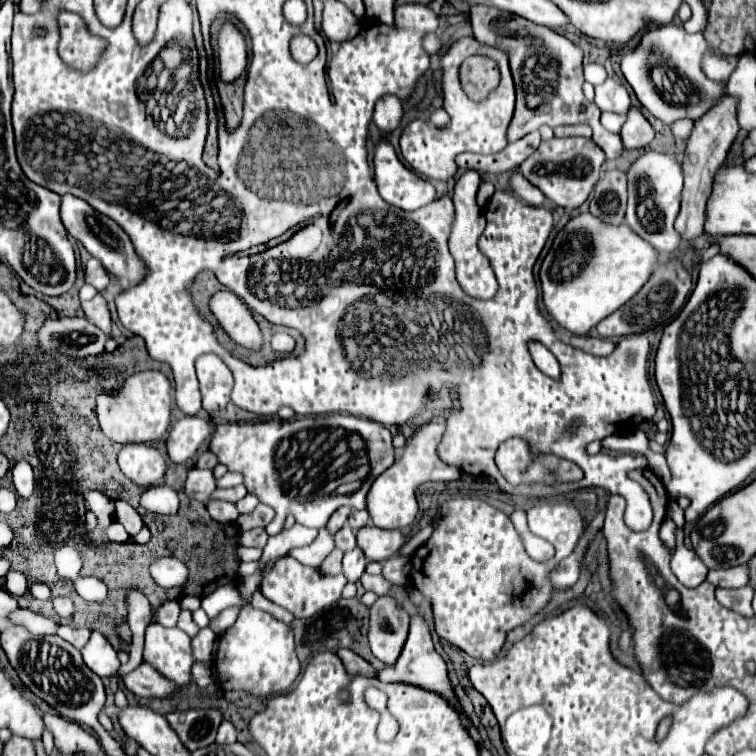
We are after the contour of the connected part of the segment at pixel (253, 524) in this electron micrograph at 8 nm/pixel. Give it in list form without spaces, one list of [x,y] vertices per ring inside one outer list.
[[[259,504],[249,516],[239,516],[237,524],[241,530],[251,530],[251,528],[265,528],[271,520],[275,518],[275,512],[267,504]]]

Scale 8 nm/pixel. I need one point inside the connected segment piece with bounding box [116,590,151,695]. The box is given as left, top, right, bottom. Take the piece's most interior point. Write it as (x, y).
(139, 612)

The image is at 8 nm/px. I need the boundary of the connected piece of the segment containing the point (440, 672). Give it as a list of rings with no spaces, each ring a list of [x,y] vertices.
[[[415,614],[411,616],[411,628],[409,628],[409,638],[403,646],[401,656],[397,658],[397,662],[393,666],[385,666],[383,670],[377,670],[377,678],[381,682],[409,682],[427,690],[433,690],[437,694],[441,694],[451,706],[455,706],[455,694],[453,688],[447,680],[447,666],[445,660],[435,652],[433,648],[433,640],[431,640],[431,632],[429,632],[429,624],[425,620],[423,614]]]

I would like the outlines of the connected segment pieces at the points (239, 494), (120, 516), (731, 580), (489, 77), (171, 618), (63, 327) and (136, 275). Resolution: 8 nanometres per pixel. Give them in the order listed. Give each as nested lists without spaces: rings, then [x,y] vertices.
[[[235,486],[235,488],[227,488],[227,490],[215,490],[211,498],[219,498],[219,500],[227,500],[227,502],[239,502],[245,494],[247,494],[245,486]]]
[[[125,500],[115,502],[115,520],[125,526],[129,536],[135,536],[143,526],[143,518],[139,516],[139,512],[131,504],[127,504]]]
[[[747,564],[725,568],[725,570],[709,570],[707,580],[717,588],[741,588],[749,584],[749,570]]]
[[[471,56],[461,64],[461,86],[471,100],[483,100],[499,84],[497,64],[483,56]]]
[[[171,600],[171,602],[165,602],[159,610],[157,610],[157,622],[161,626],[175,626],[177,624],[177,618],[179,618],[179,612],[181,612],[181,606],[177,600]]]
[[[87,318],[47,320],[39,330],[39,344],[45,350],[59,350],[73,358],[95,356],[105,350],[107,334],[103,334]]]
[[[65,194],[61,198],[61,220],[63,220],[63,226],[67,228],[67,232],[73,238],[77,238],[87,248],[87,252],[93,254],[103,264],[103,268],[109,274],[113,274],[121,282],[125,282],[127,288],[137,286],[137,282],[141,282],[143,276],[149,274],[149,268],[143,260],[139,260],[139,254],[137,254],[131,238],[111,218],[93,210],[85,200],[75,198],[71,194]]]

